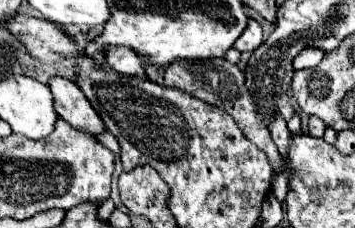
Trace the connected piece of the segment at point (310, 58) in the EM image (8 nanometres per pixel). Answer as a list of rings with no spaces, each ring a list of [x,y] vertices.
[[[303,49],[303,51],[295,57],[293,67],[295,67],[295,71],[299,71],[299,69],[311,69],[311,67],[317,67],[317,65],[321,63],[323,55],[325,55],[325,53],[323,53],[321,49]]]

